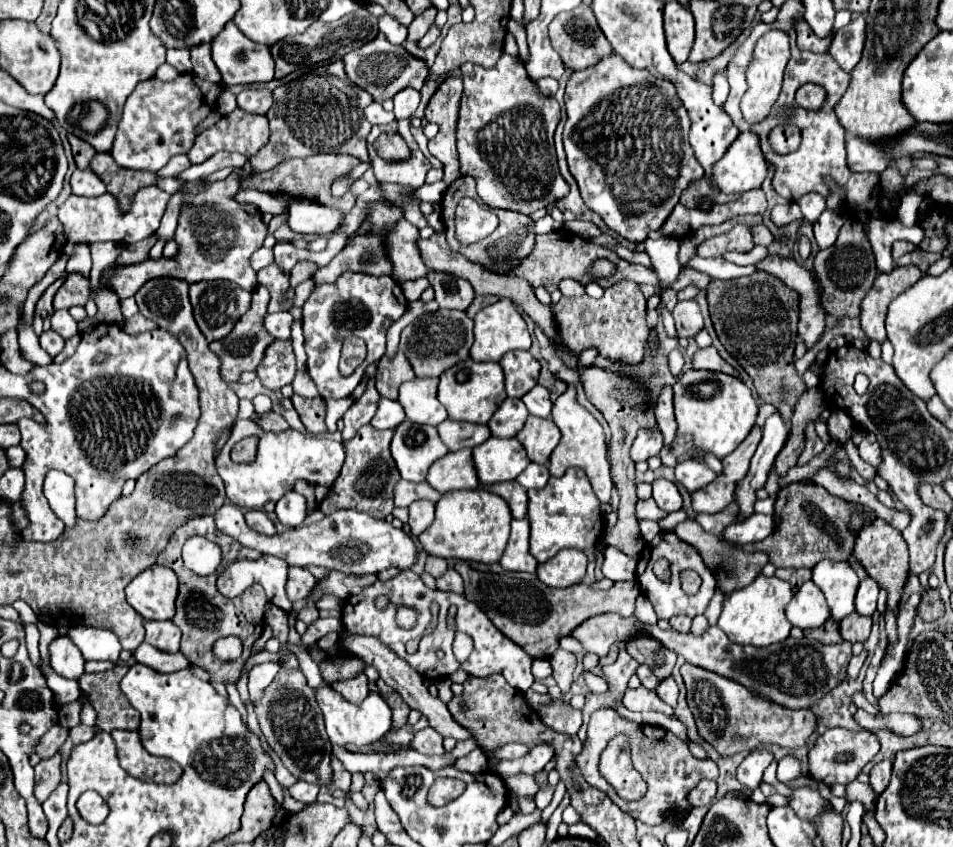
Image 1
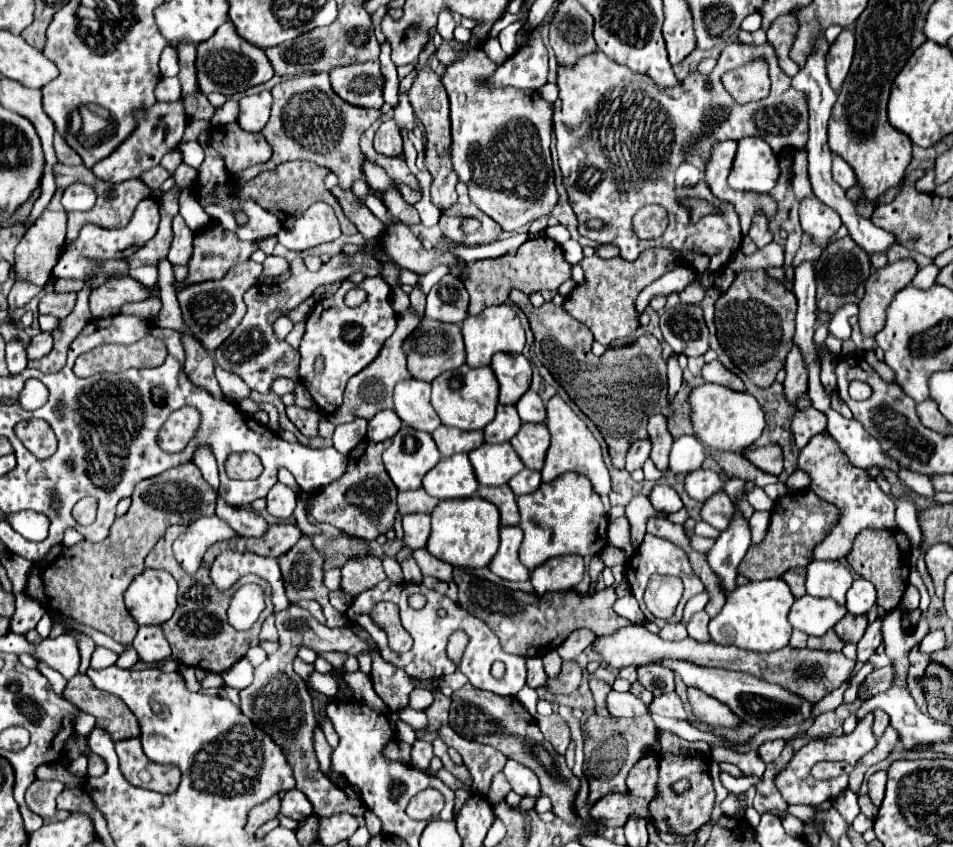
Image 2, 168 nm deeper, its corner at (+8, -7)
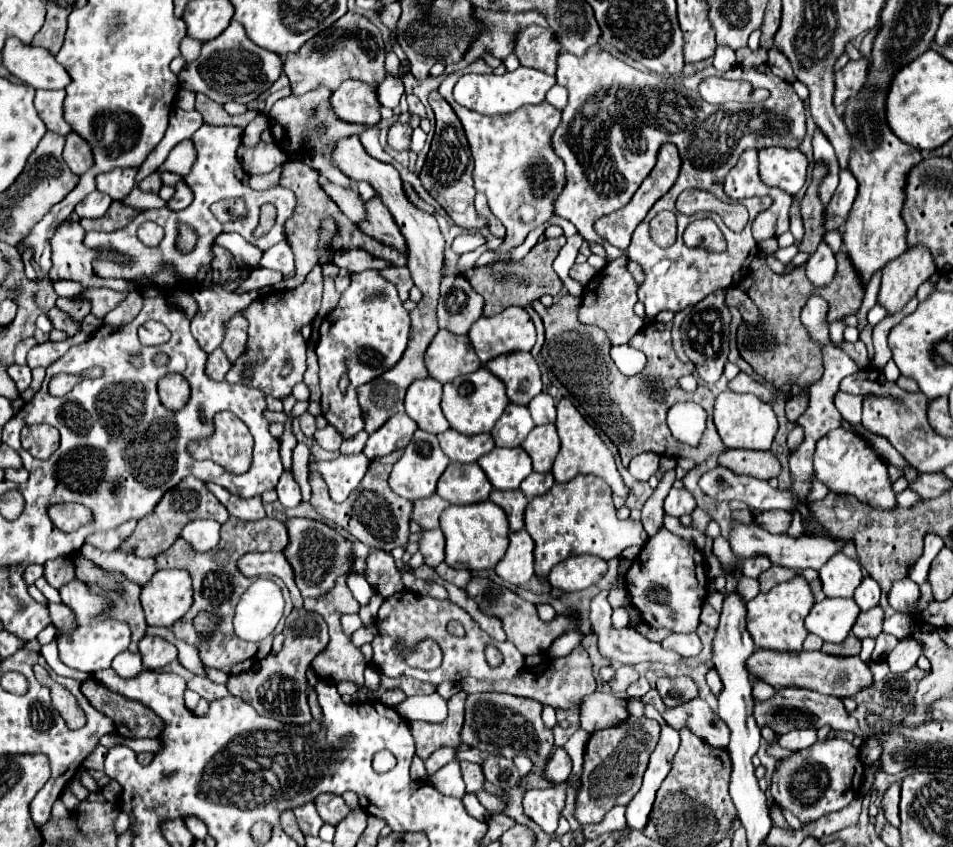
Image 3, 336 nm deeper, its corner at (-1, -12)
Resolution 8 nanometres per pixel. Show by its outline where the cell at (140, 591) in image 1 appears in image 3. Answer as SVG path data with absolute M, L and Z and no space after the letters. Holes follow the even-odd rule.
M158 570L152 580L142 586L140 602L146 612L146 622L150 626L172 626L180 620L192 606L192 578L186 570Z

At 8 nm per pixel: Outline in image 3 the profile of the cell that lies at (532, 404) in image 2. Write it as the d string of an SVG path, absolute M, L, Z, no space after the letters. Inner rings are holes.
M546 392L538 394L530 404L528 404L530 412L532 412L532 420L536 426L542 424L552 424L556 420L556 406L554 406L554 398Z

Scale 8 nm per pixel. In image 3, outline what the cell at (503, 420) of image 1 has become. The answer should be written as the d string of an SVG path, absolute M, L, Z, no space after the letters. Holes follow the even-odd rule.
M508 404L502 418L492 428L492 436L496 446L520 446L524 438L534 428L530 412L526 406Z

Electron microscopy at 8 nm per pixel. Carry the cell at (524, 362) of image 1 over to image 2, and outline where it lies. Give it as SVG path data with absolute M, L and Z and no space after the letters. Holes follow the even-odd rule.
M495 353L491 369L501 385L499 403L515 405L531 385L531 365L523 355Z

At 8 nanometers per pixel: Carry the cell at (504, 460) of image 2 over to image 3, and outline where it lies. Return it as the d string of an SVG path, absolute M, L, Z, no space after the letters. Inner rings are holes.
M494 448L478 460L496 490L516 490L532 472L532 460L524 448Z

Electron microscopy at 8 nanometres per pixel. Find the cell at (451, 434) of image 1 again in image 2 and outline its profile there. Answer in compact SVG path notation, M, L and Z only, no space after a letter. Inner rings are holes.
M439 425L433 431L433 439L443 457L451 457L455 453L469 453L483 445L483 431L461 431L453 427Z

